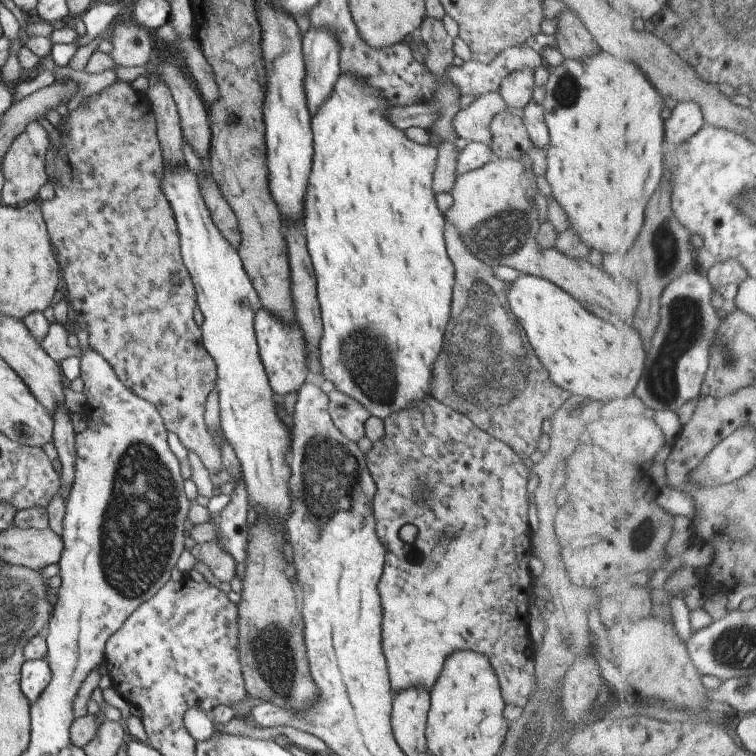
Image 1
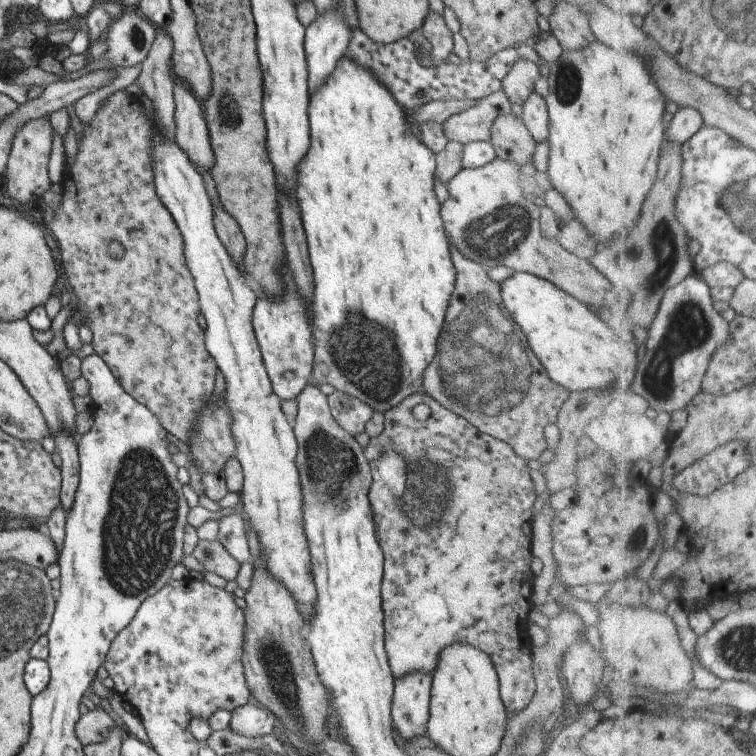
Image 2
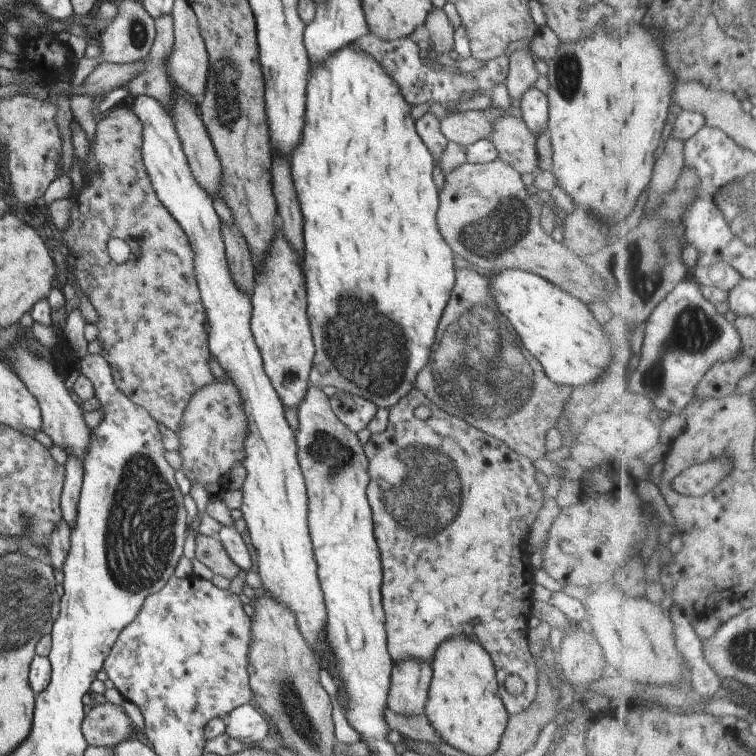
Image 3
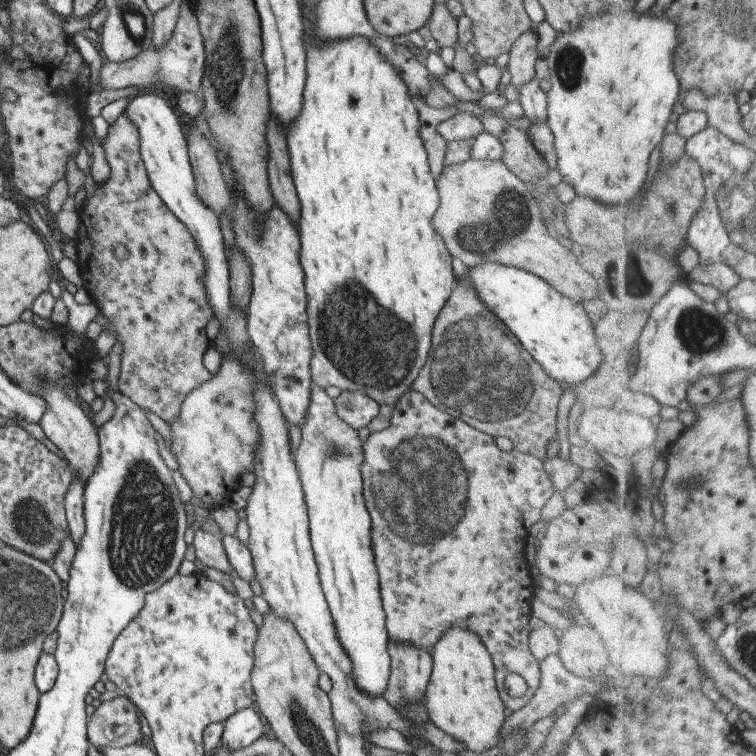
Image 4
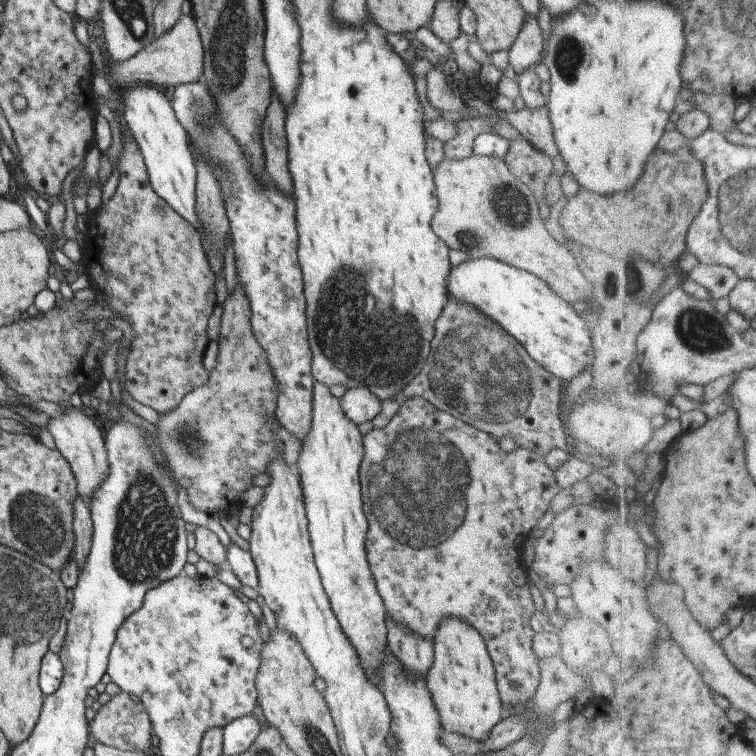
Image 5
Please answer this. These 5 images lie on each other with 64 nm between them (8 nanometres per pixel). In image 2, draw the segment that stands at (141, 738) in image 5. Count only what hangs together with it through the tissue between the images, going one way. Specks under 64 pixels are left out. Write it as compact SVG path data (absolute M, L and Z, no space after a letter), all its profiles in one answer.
M100 707L82 714L75 723L75 738L82 746L103 742L113 728L118 728L115 721Z

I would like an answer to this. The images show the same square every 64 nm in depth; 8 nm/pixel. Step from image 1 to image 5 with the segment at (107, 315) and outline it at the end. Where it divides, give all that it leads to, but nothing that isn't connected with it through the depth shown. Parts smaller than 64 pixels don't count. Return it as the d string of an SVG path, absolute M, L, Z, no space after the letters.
M121 126L120 140L122 147L121 153L117 156L118 164L117 166L117 186L115 186L115 192L113 196L105 202L105 204L100 204L97 213L91 214L85 222L85 234L84 234L84 248L82 249L82 254L80 260L85 266L86 276L90 279L90 284L92 289L98 289L105 294L105 302L107 302L107 307L111 308L115 314L119 314L135 332L131 344L128 344L127 356L125 356L125 390L127 394L135 400L135 402L140 402L149 408L153 408L155 412L159 415L173 410L183 396L188 392L191 392L194 388L205 384L207 380L208 371L203 367L201 360L203 358L204 350L207 346L208 339L207 334L205 334L205 327L207 324L207 319L211 316L213 312L213 307L216 306L215 290L213 290L213 282L215 282L214 274L209 268L209 263L207 262L207 257L204 253L204 248L202 247L201 237L198 232L189 224L185 222L179 214L162 199L153 192L151 185L149 184L149 179L147 172L145 170L145 165L143 164L141 153L133 140L133 137L129 132L126 131L124 126Z

